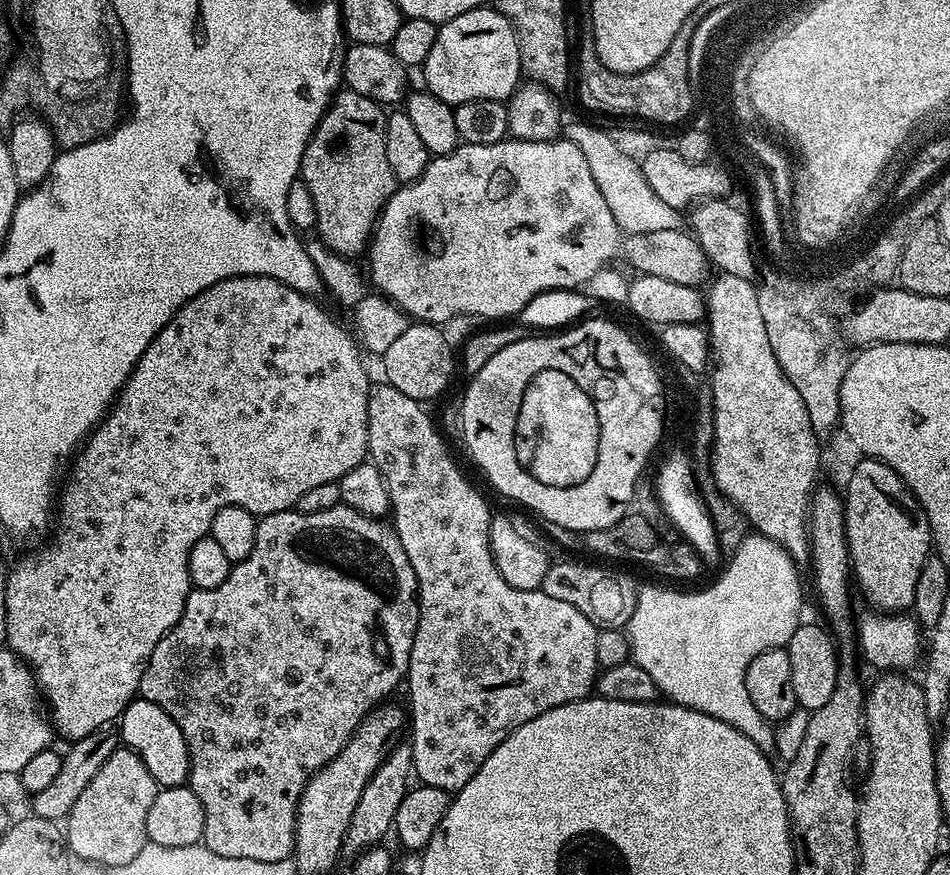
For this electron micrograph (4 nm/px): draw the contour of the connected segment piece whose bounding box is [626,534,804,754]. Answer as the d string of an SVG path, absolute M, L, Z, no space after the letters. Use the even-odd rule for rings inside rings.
M748 534L727 562L729 564L725 563L722 568L724 573L701 592L644 587L637 591L634 614L626 625L630 660L650 674L671 703L710 714L710 718L734 726L734 730L746 734L758 750L772 754L776 751L776 729L773 721L754 710L744 679L750 662L754 662L758 654L771 648L787 648L790 638L794 638L794 630L800 627L800 603L804 600L800 589L801 569L781 544L759 534Z

